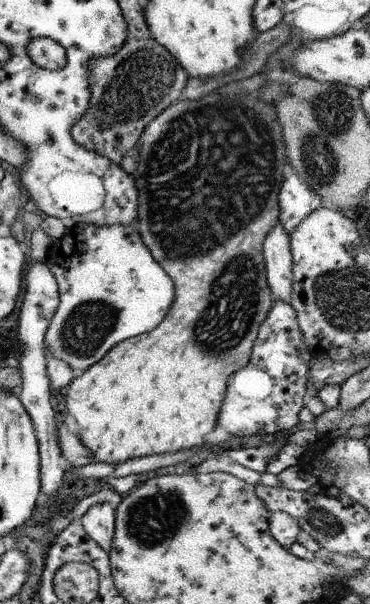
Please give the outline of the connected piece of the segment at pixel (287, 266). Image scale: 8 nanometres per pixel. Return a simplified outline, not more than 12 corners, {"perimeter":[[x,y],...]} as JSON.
{"perimeter":[[283,224],[265,238],[265,270],[274,302],[293,300],[290,236]]}

